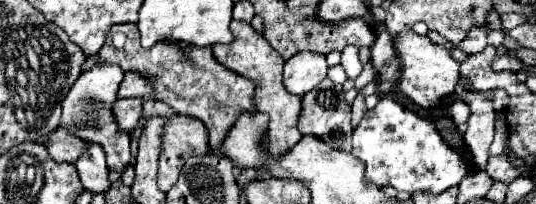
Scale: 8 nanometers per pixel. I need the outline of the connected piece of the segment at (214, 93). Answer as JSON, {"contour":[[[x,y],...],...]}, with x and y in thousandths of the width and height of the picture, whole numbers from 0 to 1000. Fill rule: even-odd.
{"contour":[[[215,118],[200,147],[192,235],[177,265],[181,314],[218,314],[229,353],[256,353],[278,392],[285,422],[289,490],[315,510],[330,559],[353,559],[371,578],[390,647],[390,716],[409,725],[420,647],[435,618],[446,549],[472,549],[472,402],[416,333],[394,265],[394,235],[356,235],[349,216],[330,216],[300,196],[282,235],[267,235],[256,196],[252,118]]]}

